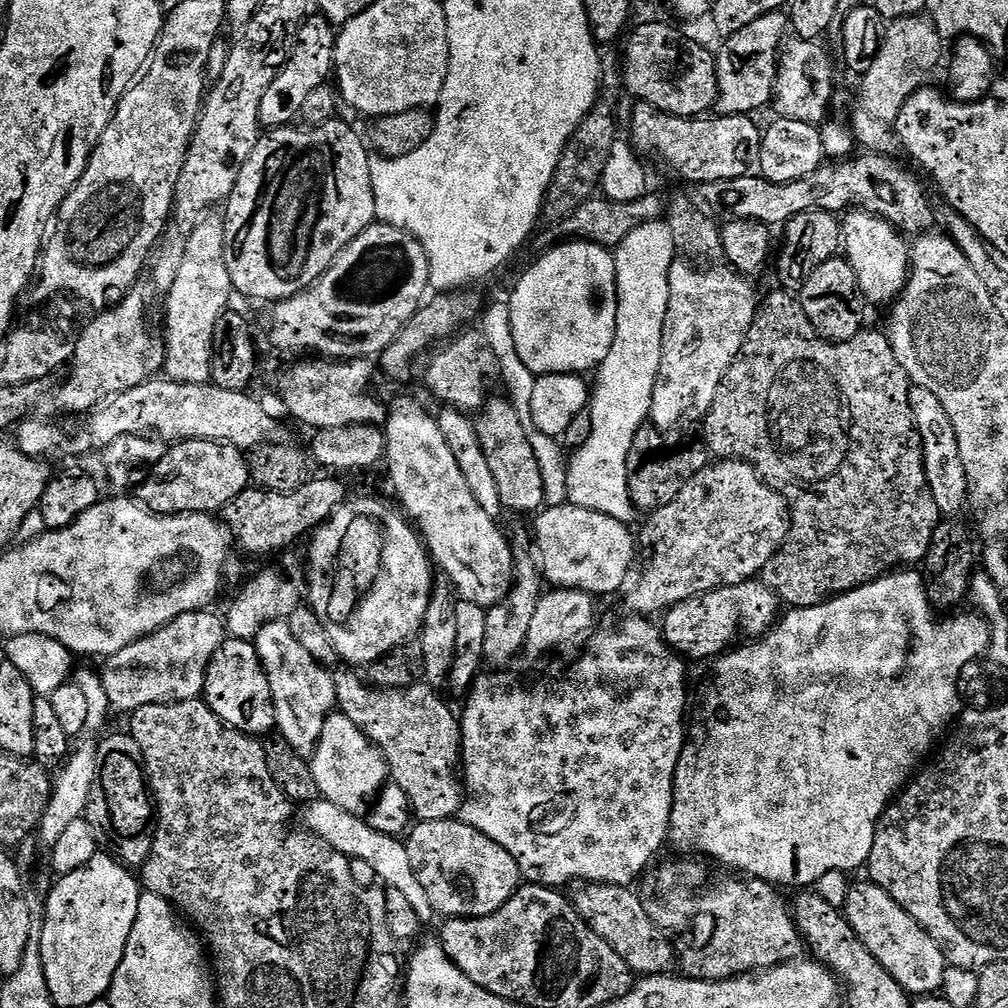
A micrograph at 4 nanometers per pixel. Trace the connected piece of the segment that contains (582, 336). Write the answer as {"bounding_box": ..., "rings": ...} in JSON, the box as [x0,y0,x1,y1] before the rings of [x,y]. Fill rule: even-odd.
{"bounding_box":[507,240,616,376],"rings":[[[569,240],[549,247],[548,252],[537,264],[532,264],[520,276],[516,289],[512,292],[512,300],[507,301],[510,310],[510,326],[514,330],[514,346],[518,350],[518,358],[526,362],[526,366],[535,376],[558,376],[561,374],[588,374],[599,369],[600,363],[610,354],[610,346],[616,333],[616,258],[609,249],[592,244],[588,240]]]}

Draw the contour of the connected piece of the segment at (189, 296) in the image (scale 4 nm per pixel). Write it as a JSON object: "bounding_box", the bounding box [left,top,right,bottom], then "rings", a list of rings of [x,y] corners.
{"bounding_box":[163,214,234,384],"rings":[[[209,214],[201,220],[198,227],[194,230],[194,234],[190,234],[190,242],[186,246],[186,258],[182,258],[182,266],[178,269],[178,278],[174,278],[174,286],[166,293],[168,300],[168,317],[165,318],[164,324],[168,327],[166,331],[166,351],[164,354],[163,371],[166,373],[167,379],[177,380],[183,384],[207,384],[212,379],[212,343],[214,342],[214,330],[218,318],[223,312],[229,311],[230,304],[228,299],[234,296],[234,289],[230,282],[230,270],[226,270],[226,258],[224,257],[224,221],[219,215]]]}

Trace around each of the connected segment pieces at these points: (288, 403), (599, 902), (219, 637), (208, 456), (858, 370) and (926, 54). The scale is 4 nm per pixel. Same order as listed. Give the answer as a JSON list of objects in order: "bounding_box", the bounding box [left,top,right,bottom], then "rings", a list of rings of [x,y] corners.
[{"bounding_box":[280,358,389,430],"rings":[[[304,358],[301,364],[288,368],[280,380],[280,396],[288,412],[311,430],[350,427],[355,424],[384,426],[388,422],[389,405],[379,404],[368,393],[372,375],[378,368],[371,359],[337,360]]]},{"bounding_box":[574,884,678,977],"rings":[[[589,884],[574,896],[576,913],[626,962],[637,977],[663,976],[673,971],[678,952],[665,932],[648,912],[648,905],[632,893],[631,887],[623,884]]]},{"bounding_box":[100,568,301,714],"rings":[[[266,568],[233,598],[228,608],[228,633],[223,620],[212,610],[179,615],[174,622],[105,659],[106,669],[101,670],[100,677],[111,709],[131,714],[146,705],[197,699],[203,693],[209,664],[227,636],[233,640],[255,641],[262,626],[287,621],[301,604],[299,582],[276,568]]]},{"bounding_box":[139,440,250,516],"rings":[[[181,440],[173,443],[158,465],[156,480],[148,480],[140,488],[139,499],[160,516],[177,516],[183,512],[219,513],[250,484],[250,460],[241,449],[209,440]]]},{"bounding_box":[702,291,942,608],"rings":[[[780,291],[784,292],[772,292],[765,300],[763,297],[762,303],[757,307],[756,316],[752,319],[752,325],[739,354],[736,355],[736,361],[726,370],[718,386],[718,394],[702,421],[705,440],[703,443],[713,457],[735,458],[743,460],[745,464],[753,464],[757,474],[787,500],[792,513],[792,529],[788,531],[788,539],[774,554],[774,558],[770,558],[762,573],[762,579],[785,605],[792,608],[809,608],[822,604],[833,596],[841,596],[844,592],[874,582],[879,576],[887,576],[893,570],[919,565],[930,550],[930,542],[934,537],[935,528],[942,521],[942,513],[938,502],[934,502],[934,494],[926,478],[924,441],[919,431],[912,432],[914,417],[908,401],[910,381],[906,370],[898,362],[887,335],[883,331],[865,330],[844,344],[833,344],[816,333],[810,318],[806,318],[806,310],[802,310],[799,299],[793,293],[792,296],[788,293],[791,291]]]},{"bounding_box":[860,14,942,122],"rings":[[[921,14],[891,21],[883,29],[880,49],[870,66],[862,73],[860,100],[863,111],[885,122],[894,122],[906,106],[906,98],[925,87],[928,75],[940,64],[942,37],[931,16]]]}]

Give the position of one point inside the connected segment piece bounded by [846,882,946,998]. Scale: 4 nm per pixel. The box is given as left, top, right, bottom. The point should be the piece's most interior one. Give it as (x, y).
(916, 959)

